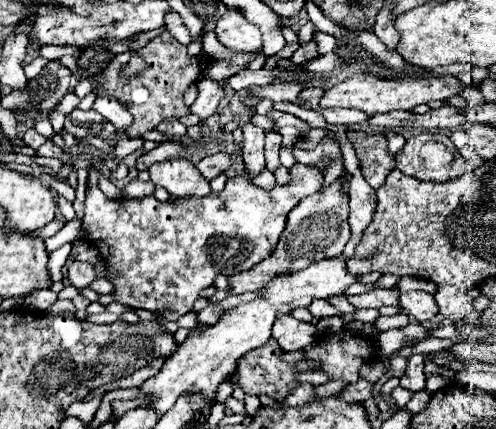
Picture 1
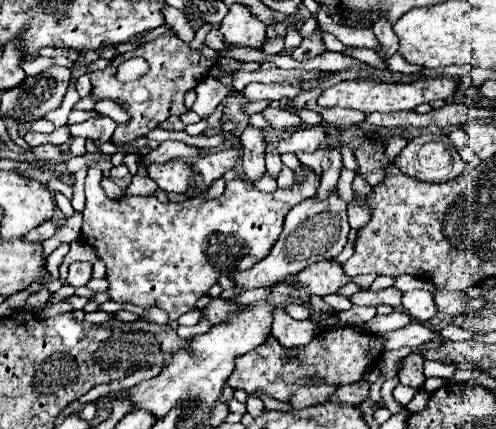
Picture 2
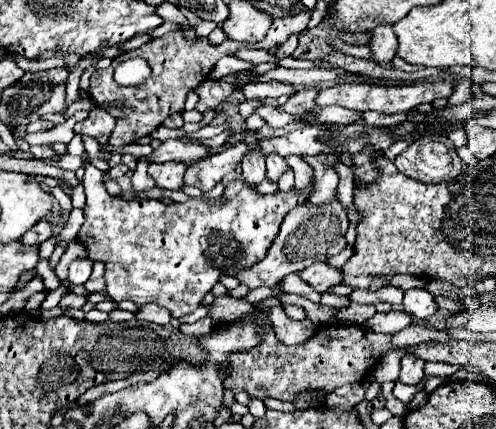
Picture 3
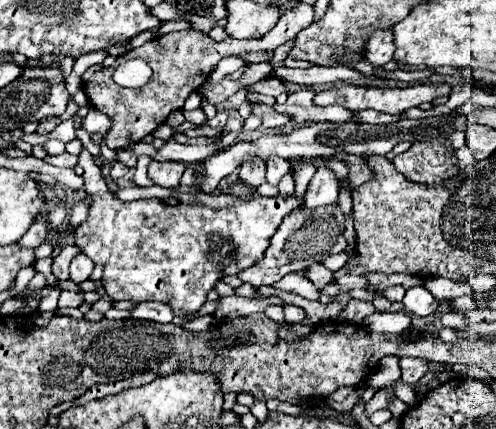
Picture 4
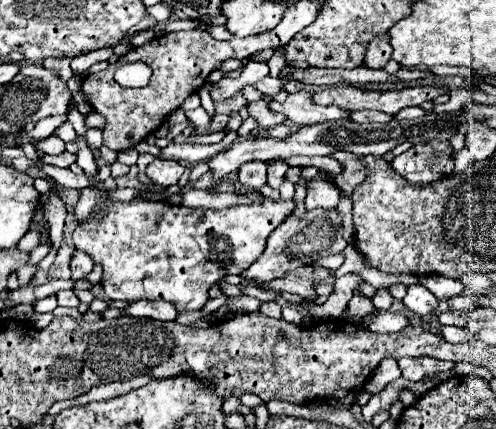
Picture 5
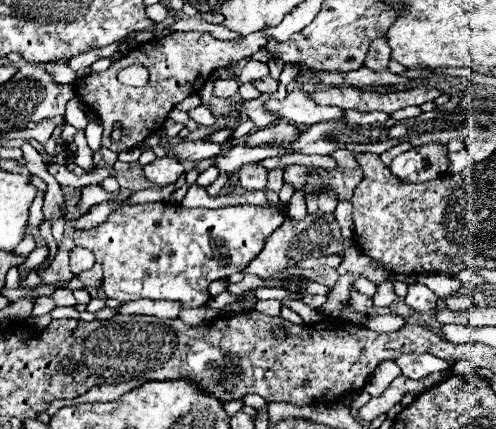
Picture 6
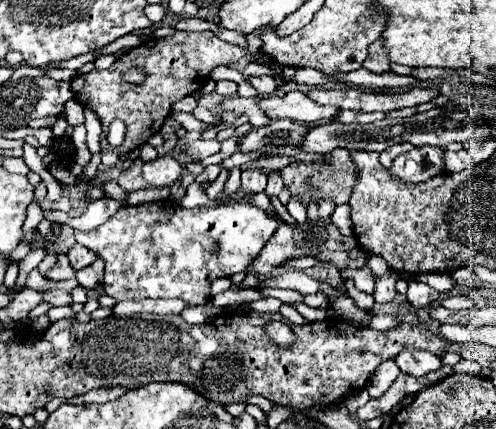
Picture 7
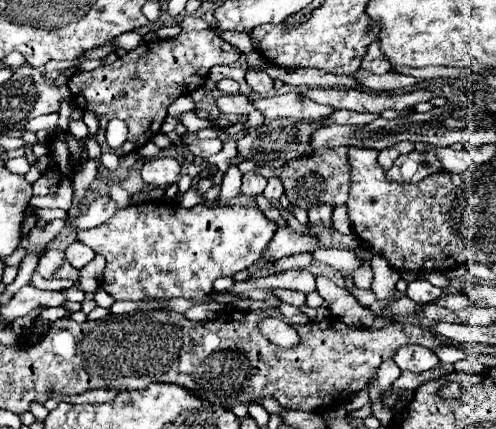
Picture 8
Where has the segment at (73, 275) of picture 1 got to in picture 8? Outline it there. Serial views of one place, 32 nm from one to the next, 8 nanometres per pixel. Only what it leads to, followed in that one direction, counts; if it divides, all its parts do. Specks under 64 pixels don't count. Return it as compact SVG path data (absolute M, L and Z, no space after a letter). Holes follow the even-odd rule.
M74 242L68 250L66 250L66 258L68 258L68 262L74 266L74 268L82 268L82 266L86 266L92 258L94 258L94 250L92 248L88 248L88 246L84 246L84 244L80 244L80 242Z

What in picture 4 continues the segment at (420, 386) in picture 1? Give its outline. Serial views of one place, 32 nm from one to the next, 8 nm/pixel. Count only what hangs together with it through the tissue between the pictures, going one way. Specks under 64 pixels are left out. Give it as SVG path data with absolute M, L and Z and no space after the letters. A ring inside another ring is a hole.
M400 358L400 368L402 368L402 382L414 384L418 382L426 372L428 372L428 360L420 360L420 358Z

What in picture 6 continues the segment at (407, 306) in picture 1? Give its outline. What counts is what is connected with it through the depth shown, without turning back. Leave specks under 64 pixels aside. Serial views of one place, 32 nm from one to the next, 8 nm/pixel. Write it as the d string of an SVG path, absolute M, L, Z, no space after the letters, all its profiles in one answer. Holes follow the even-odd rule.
M410 284L408 286L408 294L404 298L404 302L414 310L414 312L432 312L438 304L438 296L426 288L424 284Z

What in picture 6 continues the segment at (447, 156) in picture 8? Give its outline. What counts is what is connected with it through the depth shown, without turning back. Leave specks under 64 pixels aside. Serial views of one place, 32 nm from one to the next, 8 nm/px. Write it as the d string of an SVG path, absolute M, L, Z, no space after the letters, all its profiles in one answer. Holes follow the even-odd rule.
M468 148L460 150L460 152L452 152L450 154L450 164L454 172L462 172L472 164L472 152L468 152Z

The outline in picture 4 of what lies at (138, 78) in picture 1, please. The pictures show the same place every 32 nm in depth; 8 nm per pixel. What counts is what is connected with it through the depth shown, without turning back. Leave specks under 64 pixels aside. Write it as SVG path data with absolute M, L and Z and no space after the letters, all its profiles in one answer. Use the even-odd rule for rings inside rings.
M298 2L296 8L288 8L276 26L260 40L224 40L224 42L214 42L210 40L208 34L196 32L196 30L184 30L184 32L170 32L164 36L158 36L144 46L130 50L122 54L122 62L132 60L132 58L142 58L150 64L152 68L152 78L148 80L146 86L142 88L122 88L112 80L114 68L104 68L92 74L88 86L84 88L88 100L92 102L94 108L102 110L112 118L112 130L106 134L106 146L112 150L126 148L130 144L140 142L144 136L152 134L174 110L182 110L184 100L188 98L190 92L198 90L210 76L210 72L216 68L220 58L224 56L238 56L242 52L260 52L260 50L276 50L280 44L288 42L294 38L300 30L308 28L314 18L314 8Z

